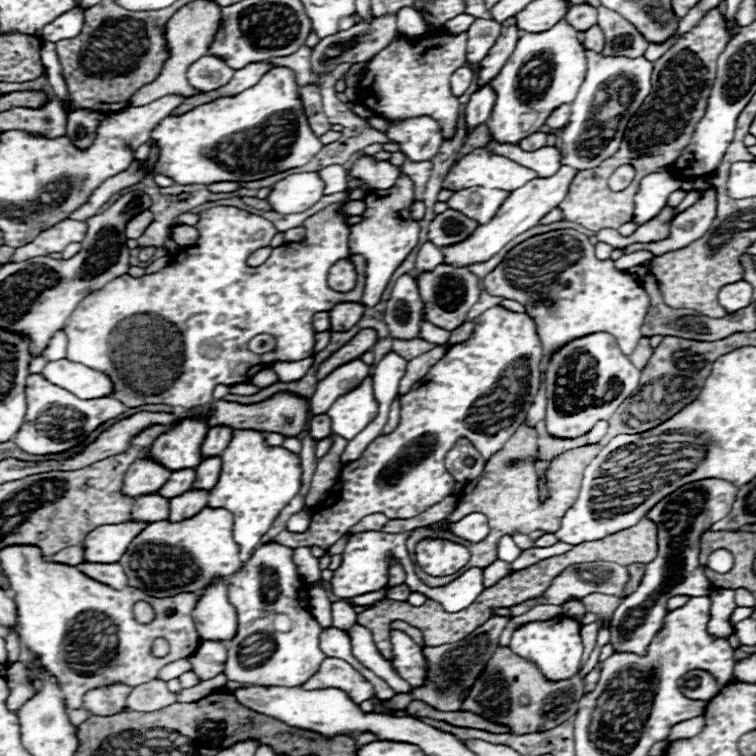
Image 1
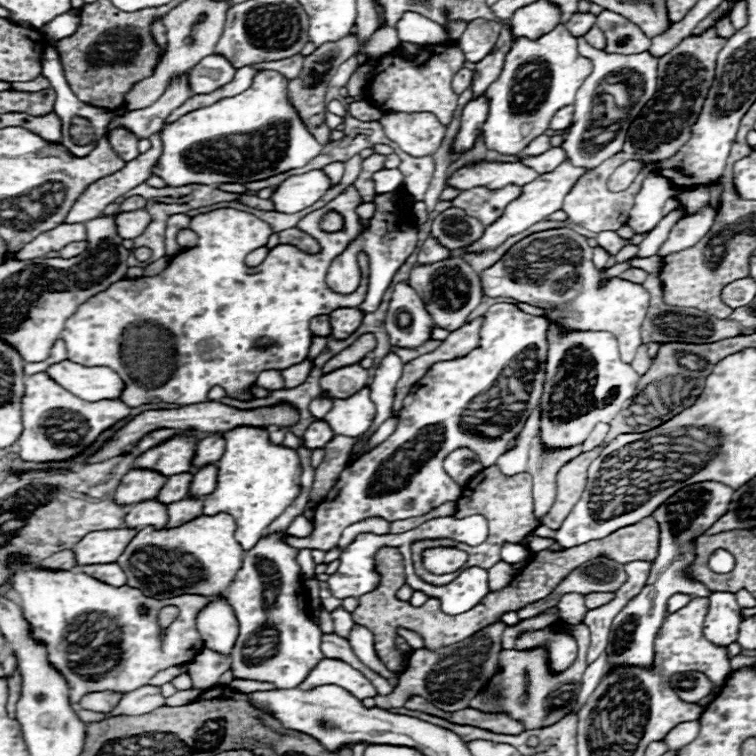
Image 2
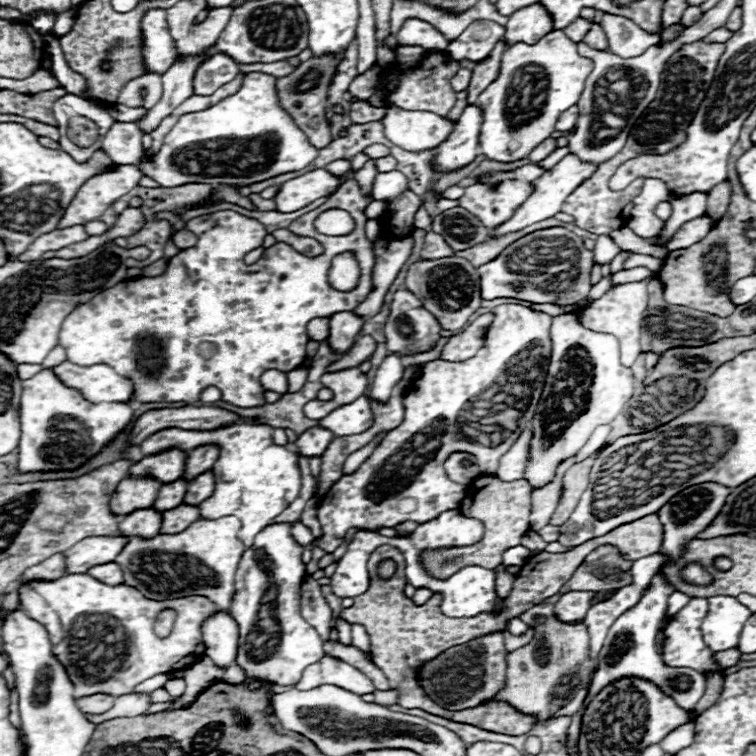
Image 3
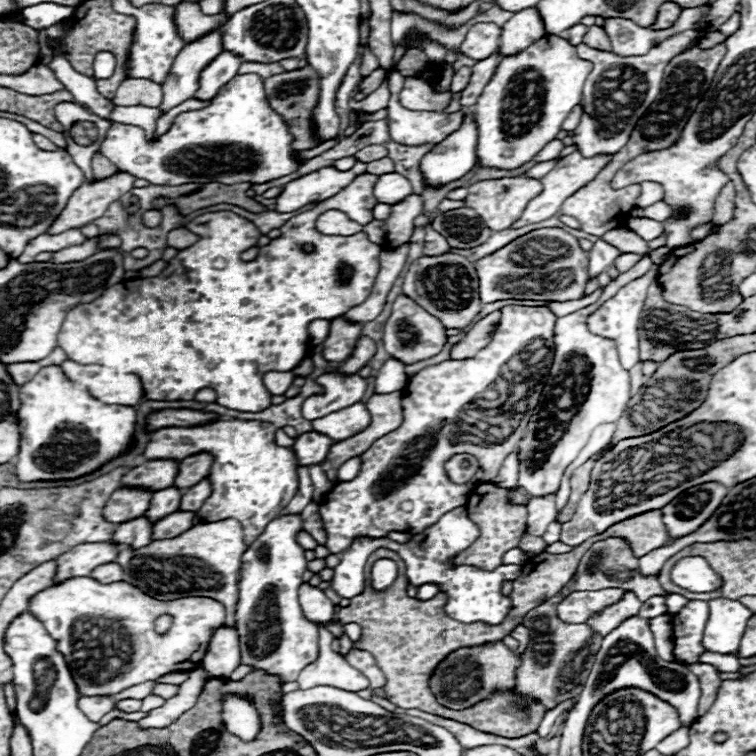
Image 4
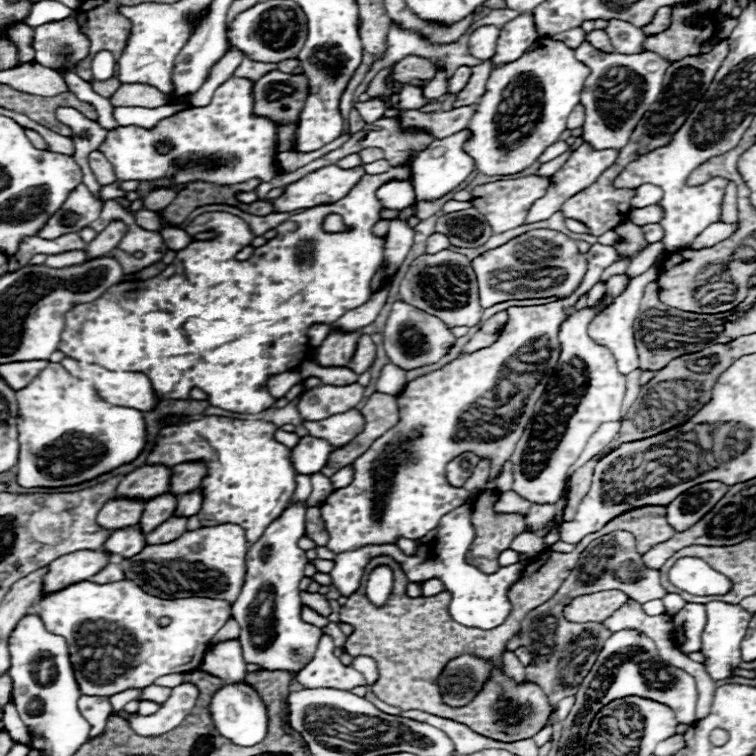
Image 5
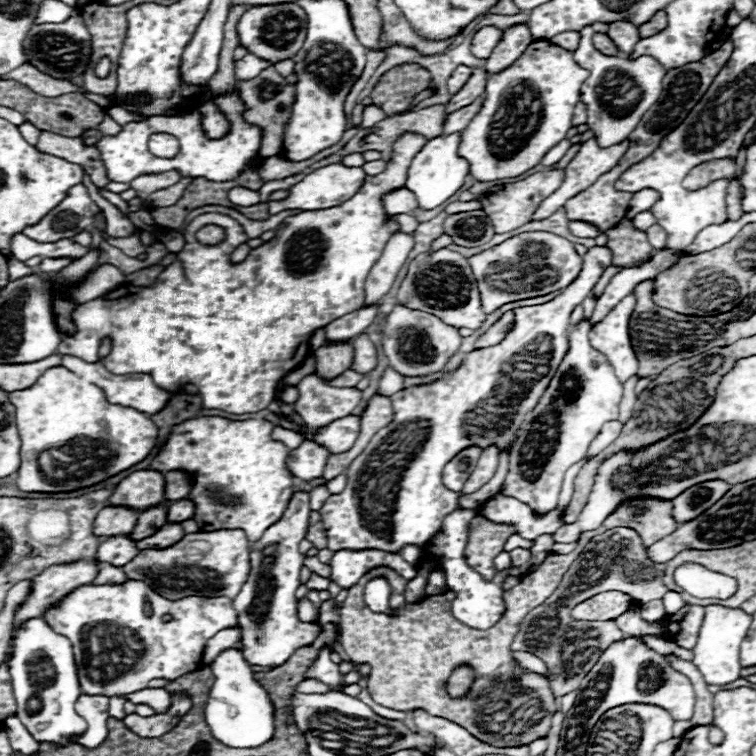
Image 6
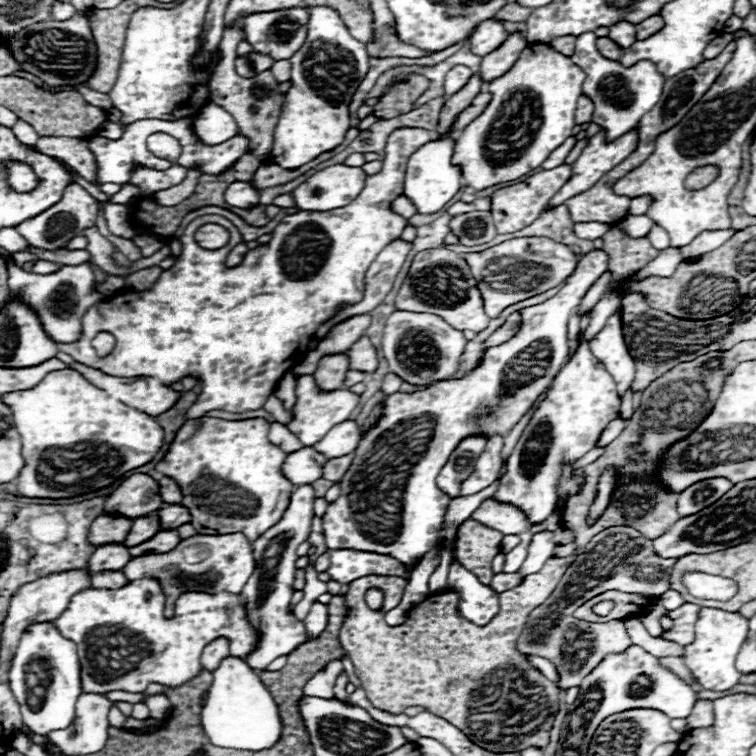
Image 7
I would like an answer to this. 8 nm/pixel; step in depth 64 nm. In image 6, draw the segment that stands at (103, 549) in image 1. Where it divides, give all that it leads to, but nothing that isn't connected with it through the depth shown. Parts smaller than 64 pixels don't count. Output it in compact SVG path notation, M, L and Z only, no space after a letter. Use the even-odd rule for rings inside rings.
M96 558L90 560L78 560L74 564L54 564L46 568L38 578L34 578L32 594L26 598L26 602L18 608L16 616L16 630L24 620L40 618L44 610L64 598L68 592L82 584L90 584L94 576L100 570L100 562Z

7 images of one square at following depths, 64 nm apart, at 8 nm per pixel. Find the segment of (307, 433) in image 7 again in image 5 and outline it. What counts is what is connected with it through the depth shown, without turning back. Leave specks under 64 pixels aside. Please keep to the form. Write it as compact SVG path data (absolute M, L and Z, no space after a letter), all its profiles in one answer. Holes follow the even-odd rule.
M308 378L304 380L304 386L308 392L300 398L298 402L298 412L304 420L324 420L332 414L342 414L350 408L354 408L362 396L364 396L364 386L358 382L348 384L348 386L330 386L322 384L318 378Z

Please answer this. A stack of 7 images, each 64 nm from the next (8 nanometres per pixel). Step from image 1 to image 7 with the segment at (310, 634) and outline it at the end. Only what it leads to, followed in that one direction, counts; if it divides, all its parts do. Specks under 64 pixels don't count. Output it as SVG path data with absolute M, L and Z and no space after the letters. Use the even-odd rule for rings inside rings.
M310 484L300 486L292 494L282 520L278 524L274 524L274 528L266 530L256 542L252 542L256 568L254 568L254 576L250 576L246 588L242 588L240 598L244 600L244 608L248 612L248 620L250 620L252 628L260 632L260 640L258 640L256 648L246 656L246 662L254 670L264 670L276 658L288 656L294 648L308 642L304 622L300 622L296 616L292 616L290 598L294 594L294 578L296 578L294 576L296 560L298 560L296 548L308 540L312 516L314 516L314 510L312 510L314 498L316 498L316 494Z

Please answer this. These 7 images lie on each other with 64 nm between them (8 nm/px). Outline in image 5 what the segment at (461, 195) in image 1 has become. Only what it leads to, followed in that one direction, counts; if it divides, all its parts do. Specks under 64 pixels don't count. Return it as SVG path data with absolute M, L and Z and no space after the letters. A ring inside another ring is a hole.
M526 176L526 178L516 178L516 180L498 180L498 182L488 182L480 184L472 190L472 206L482 212L486 222L494 232L506 232L512 230L520 224L524 224L528 208L544 196L548 188L548 178L542 176Z

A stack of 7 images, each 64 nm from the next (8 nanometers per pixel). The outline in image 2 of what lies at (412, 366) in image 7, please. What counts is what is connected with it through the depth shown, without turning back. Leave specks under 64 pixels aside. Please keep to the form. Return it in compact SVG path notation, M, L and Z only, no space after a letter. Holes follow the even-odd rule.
M398 282L388 304L384 328L392 346L414 348L430 340L430 328L434 328L422 298L408 282Z

